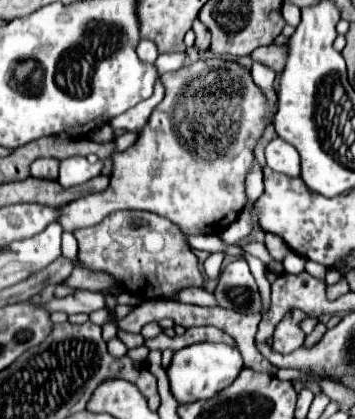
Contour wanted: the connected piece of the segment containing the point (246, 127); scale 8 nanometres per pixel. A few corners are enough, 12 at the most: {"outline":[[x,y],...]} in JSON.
{"outline":[[222,57],[166,95],[110,187],[58,207],[114,211],[220,235],[246,207],[266,97]]}

